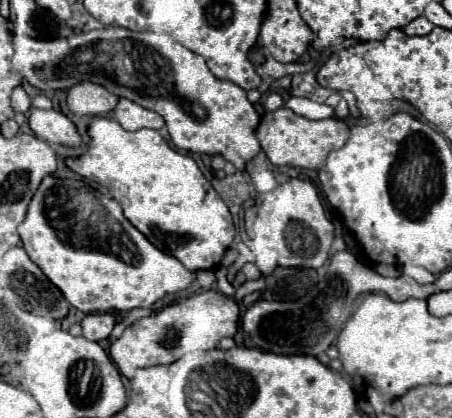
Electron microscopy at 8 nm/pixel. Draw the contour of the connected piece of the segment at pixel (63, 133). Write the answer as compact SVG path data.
M31 109L27 113L27 123L29 123L29 129L43 141L59 143L67 147L77 147L81 143L81 135L77 133L75 125L61 111Z

